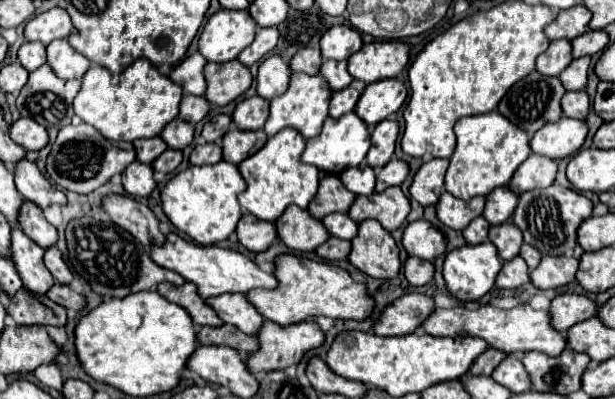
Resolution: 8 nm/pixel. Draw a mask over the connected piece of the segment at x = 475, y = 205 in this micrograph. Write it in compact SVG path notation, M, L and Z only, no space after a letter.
M442 193L436 203L436 217L450 229L462 231L474 217L482 215L484 197L472 197L470 201L460 201L450 193Z

